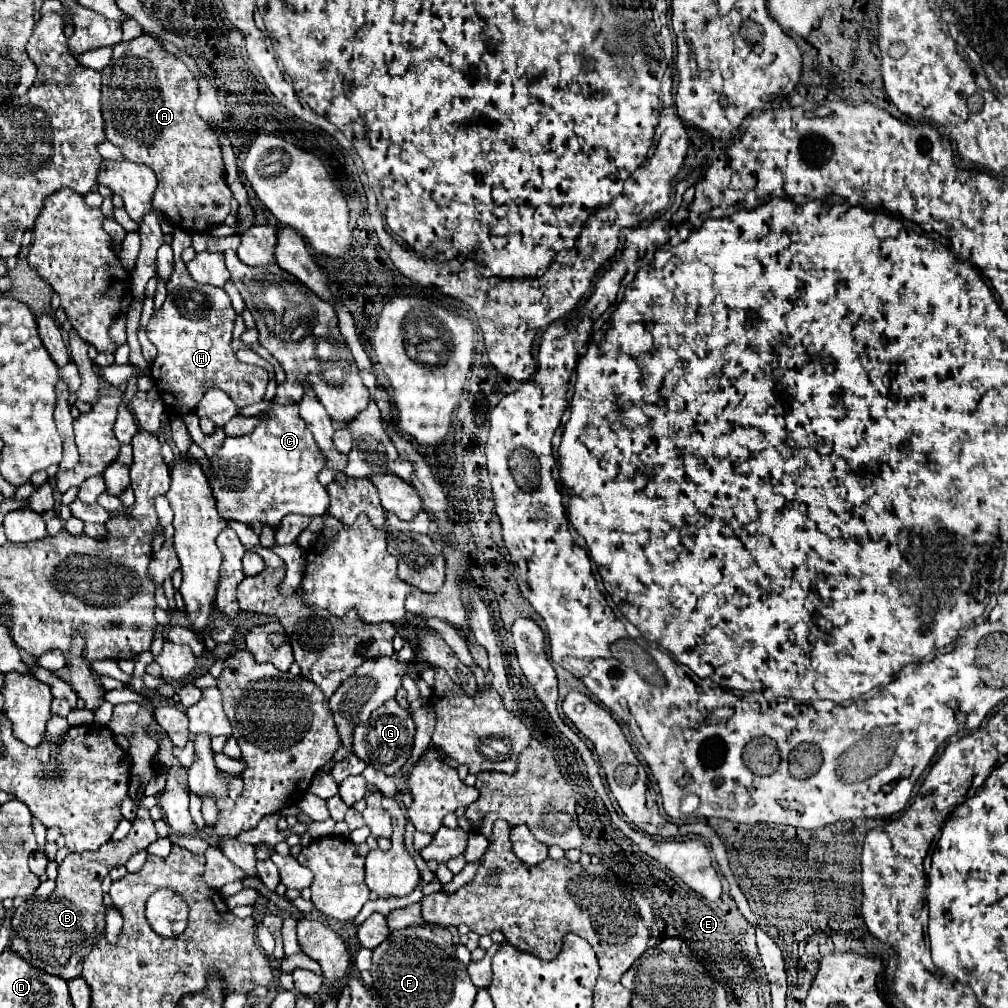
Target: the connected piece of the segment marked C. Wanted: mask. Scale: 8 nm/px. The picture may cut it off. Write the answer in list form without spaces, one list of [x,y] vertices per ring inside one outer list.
[[[271,401],[271,409],[263,413],[259,425],[249,435],[227,437],[223,449],[209,459],[209,465],[211,465],[209,483],[217,499],[217,511],[223,519],[241,521],[257,531],[261,523],[269,523],[271,527],[277,527],[279,521],[289,513],[299,513],[299,515],[327,513],[329,493],[317,481],[317,473],[325,467],[325,459],[319,453],[319,447],[315,445],[305,421],[299,417],[299,405],[283,407]]]

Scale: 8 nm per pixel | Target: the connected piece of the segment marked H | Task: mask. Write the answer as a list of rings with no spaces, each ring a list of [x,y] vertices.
[[[175,255],[175,271],[171,275],[171,281],[167,283],[167,299],[165,299],[163,307],[149,319],[149,325],[145,329],[149,341],[157,347],[157,357],[153,359],[149,371],[151,371],[153,383],[159,391],[163,405],[169,409],[171,415],[183,417],[183,415],[195,411],[195,405],[199,405],[199,401],[203,399],[203,393],[211,387],[223,389],[237,407],[245,407],[245,405],[263,401],[265,387],[269,381],[267,371],[261,367],[237,361],[235,351],[231,349],[233,321],[235,321],[235,311],[231,307],[227,293],[219,287],[199,285],[197,281],[193,281],[187,267],[183,265],[181,255]]]

